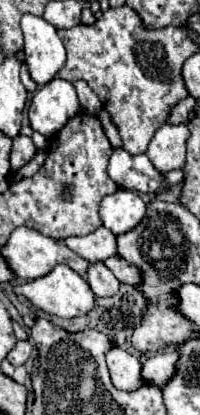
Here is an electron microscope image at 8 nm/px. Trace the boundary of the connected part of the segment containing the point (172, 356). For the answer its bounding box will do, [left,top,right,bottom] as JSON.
[142,350,180,386]

